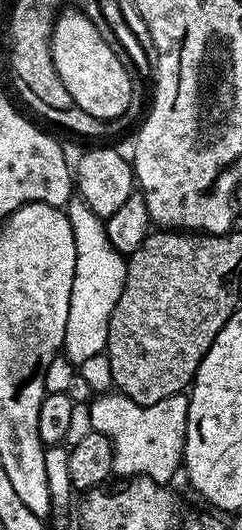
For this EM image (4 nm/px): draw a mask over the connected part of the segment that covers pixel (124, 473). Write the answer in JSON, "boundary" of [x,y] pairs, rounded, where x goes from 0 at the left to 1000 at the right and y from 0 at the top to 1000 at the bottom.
{"boundary":[[[438,740],[372,766],[372,811],[413,815],[471,843],[467,892],[525,906],[570,896],[702,913],[719,892],[760,879],[769,855],[769,802],[777,800],[781,749],[764,742],[694,747],[640,766],[570,766],[517,743]]]}

